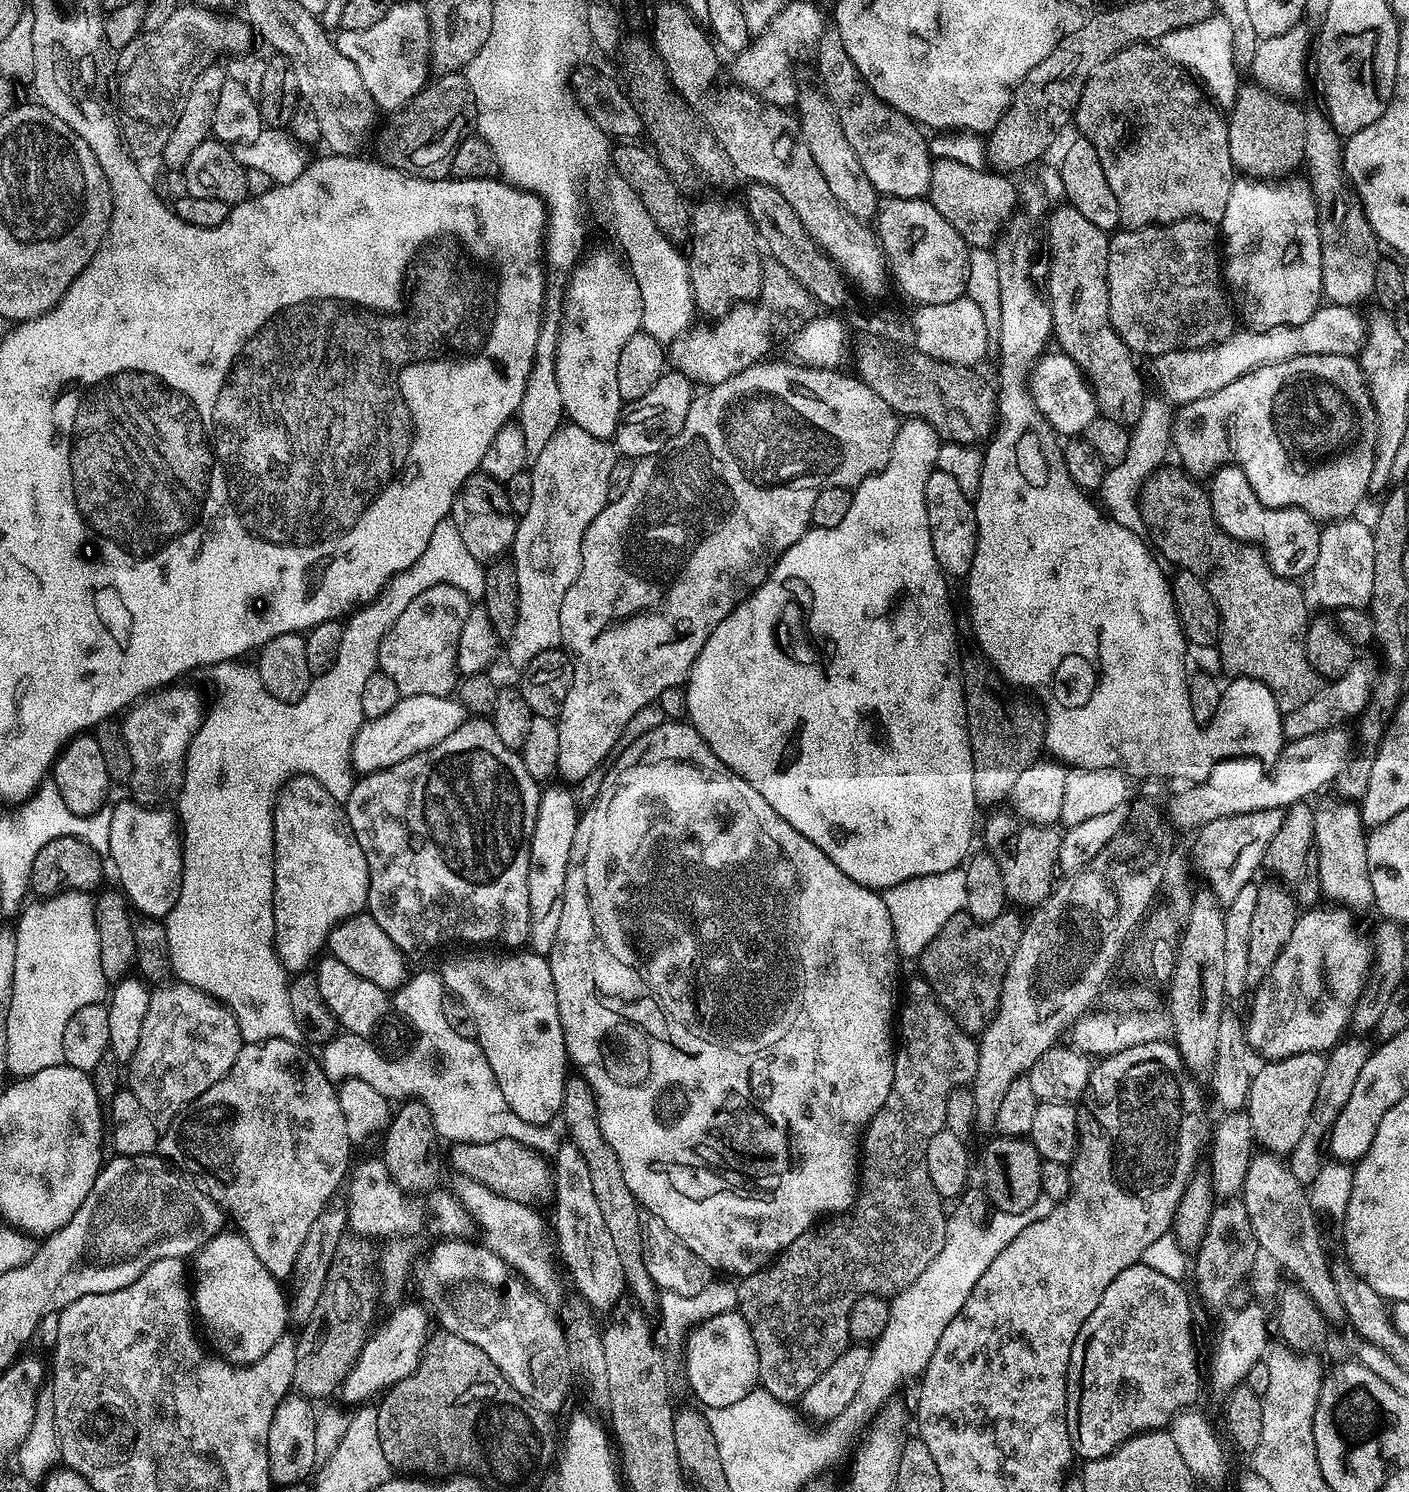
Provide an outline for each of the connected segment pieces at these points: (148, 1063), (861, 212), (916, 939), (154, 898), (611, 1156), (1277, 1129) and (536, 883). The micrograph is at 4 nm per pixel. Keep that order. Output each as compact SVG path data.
M179 982L157 987L148 997L138 1050L126 1068L127 1087L142 1102L157 1130L169 1128L175 1116L234 1066L241 1043L232 1013L212 996Z
M801 91L798 101L798 119L800 131L806 146L810 146L810 154L814 154L814 163L822 170L822 178L826 178L826 186L830 186L830 194L838 198L838 202L855 220L868 222L877 212L878 193L866 178L862 166L858 162L850 142L846 142L846 134L842 134L842 126L838 122L838 114L834 106L824 99L823 91Z
M963 867L946 870L942 874L926 874L898 882L898 886L883 889L886 910L890 910L890 922L894 926L894 942L901 957L918 958L934 942L938 930L954 918L954 914L968 907L966 898L966 874Z
M131 798L118 801L112 808L107 855L116 867L119 891L144 918L167 918L174 902L178 902L182 886L184 858L180 836L176 833L176 820L170 813L162 811L160 808L142 807Z
M572 1074L564 1082L560 1116L566 1127L572 1131L571 1141L582 1150L586 1164L590 1166L590 1182L594 1185L594 1198L602 1209L602 1219L606 1221L606 1230L610 1230L610 1239L618 1250L618 1262L622 1262L624 1281L627 1289L632 1290L638 1300L639 1307L644 1310L655 1309L660 1302L660 1292L650 1278L650 1270L646 1270L644 1261L644 1229L642 1227L642 1208L636 1203L636 1195L626 1186L626 1178L622 1175L622 1162L618 1162L618 1154L610 1146L602 1132L600 1106L592 1092L592 1085L583 1075Z
M1299 1052L1286 1056L1281 1060L1269 1060L1259 1071L1250 1086L1246 1105L1247 1122L1251 1125L1255 1141L1263 1149L1277 1154L1290 1154L1294 1146L1298 1146L1298 1138L1306 1130L1306 1122L1310 1122L1310 1110L1314 1110L1314 1098L1318 1098L1318 1082L1322 1082L1324 1056L1319 1052Z
M545 787L540 793L538 818L530 838L530 866L526 874L526 894L530 894L531 951L551 952L554 938L558 938L558 925L562 918L562 902L566 890L566 870L570 862L570 846L574 842L578 819L578 801L573 789Z

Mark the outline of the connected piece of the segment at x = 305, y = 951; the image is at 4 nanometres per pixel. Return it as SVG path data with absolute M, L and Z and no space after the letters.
M295 775L280 785L272 804L272 869L276 958L289 973L300 974L307 969L308 960L310 964L317 959L332 927L365 911L368 902L368 867L362 846L356 844L341 801L325 790L317 777Z

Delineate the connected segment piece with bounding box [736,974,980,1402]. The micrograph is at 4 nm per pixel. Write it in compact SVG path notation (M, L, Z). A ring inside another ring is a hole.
M917 974L905 988L903 985L902 996L902 1003L898 1008L898 1043L894 1048L896 1054L894 1082L890 1086L890 1094L886 1098L883 1110L874 1114L874 1118L868 1124L867 1132L862 1137L862 1163L860 1165L856 1200L852 1207L847 1212L833 1215L811 1228L807 1228L802 1235L794 1238L794 1242L790 1242L790 1246L786 1246L781 1250L779 1256L769 1260L757 1272L752 1272L749 1276L743 1277L736 1285L738 1290L738 1311L740 1315L746 1318L746 1322L750 1326L750 1334L754 1338L754 1346L758 1350L759 1387L769 1392L778 1401L799 1401L800 1397L806 1394L806 1390L810 1390L810 1386L814 1386L814 1382L818 1382L818 1378L822 1378L822 1374L826 1374L826 1370L830 1370L830 1366L834 1366L834 1362L838 1362L838 1358L848 1351L850 1347L850 1337L848 1335L850 1310L854 1306L854 1302L858 1302L858 1298L863 1296L891 1298L896 1293L906 1290L906 1286L910 1286L910 1282L916 1281L918 1274L922 1274L922 1270L926 1270L926 1266L930 1266L930 1262L934 1262L934 1258L938 1258L938 1250L942 1250L944 1240L948 1236L946 1208L944 1212L945 1201L938 1194L938 1190L934 1190L934 1182L930 1182L930 1170L926 1170L926 1146L930 1146L930 1138L941 1132L946 1126L946 1106L949 1096L956 1089L971 1085L975 1081L976 1063L978 1062L980 1050L973 1033L966 1032L956 1016L944 1007L932 984L923 975Z

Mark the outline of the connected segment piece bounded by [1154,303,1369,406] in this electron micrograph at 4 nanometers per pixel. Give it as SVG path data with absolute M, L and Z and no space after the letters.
M1325 303L1314 314L1310 314L1306 322L1298 322L1298 326L1274 326L1261 332L1236 330L1221 344L1168 352L1164 356L1155 357L1156 384L1160 387L1161 394L1169 400L1169 405L1179 406L1194 402L1198 398L1206 398L1214 394L1214 390L1230 386L1230 382L1242 378L1255 368L1274 366L1290 358L1314 354L1355 357L1369 338L1366 320L1356 312L1359 311L1355 307L1346 304Z

